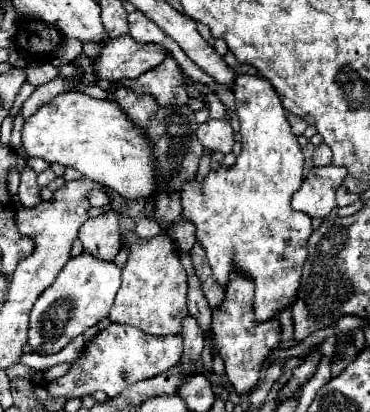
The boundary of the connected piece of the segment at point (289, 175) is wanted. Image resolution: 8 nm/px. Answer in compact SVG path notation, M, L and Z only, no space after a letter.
M238 74L232 92L236 98L236 114L240 120L242 152L236 158L234 166L222 166L216 172L210 172L204 182L186 182L186 186L182 188L182 208L184 216L196 224L196 238L206 250L212 274L218 280L218 284L228 284L228 274L232 268L238 268L252 276L256 284L256 320L264 322L296 300L296 292L302 278L302 266L308 256L306 242L312 234L310 216L304 212L296 212L290 206L292 194L302 184L304 154L300 150L296 134L290 128L286 110L276 90L266 78Z

